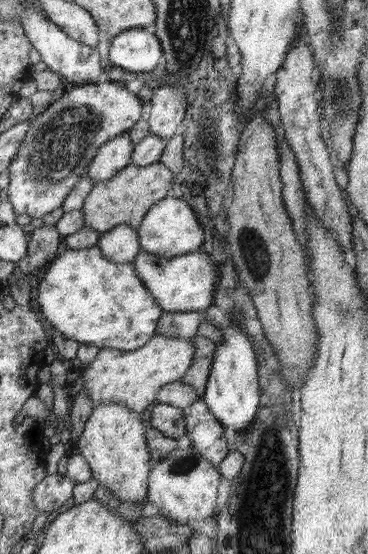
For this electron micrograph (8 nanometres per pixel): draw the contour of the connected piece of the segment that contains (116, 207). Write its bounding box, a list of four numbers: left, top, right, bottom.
[81,162,176,235]

